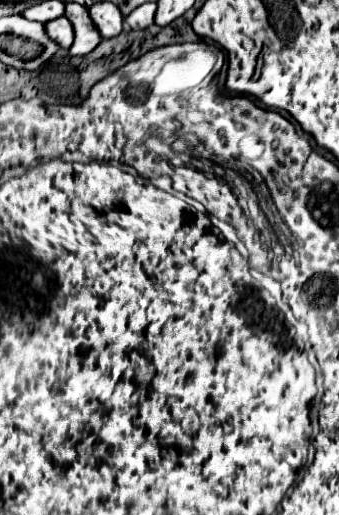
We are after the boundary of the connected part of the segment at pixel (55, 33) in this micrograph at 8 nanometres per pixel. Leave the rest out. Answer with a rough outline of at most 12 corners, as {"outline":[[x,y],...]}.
{"outline":[[65,16],[47,22],[49,38],[65,50],[73,44],[73,24]]}

